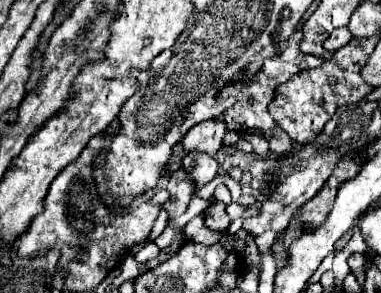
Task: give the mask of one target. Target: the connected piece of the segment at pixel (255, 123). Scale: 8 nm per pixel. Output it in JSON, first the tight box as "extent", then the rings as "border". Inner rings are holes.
{"extent":[220,35,324,141],"border":[[[291,35],[284,51],[278,53],[276,57],[272,57],[272,59],[266,59],[260,73],[248,75],[248,77],[246,77],[246,83],[234,81],[234,83],[228,83],[226,87],[222,87],[220,99],[228,99],[228,97],[234,97],[234,99],[236,99],[236,103],[234,103],[234,105],[228,109],[228,113],[222,117],[222,121],[226,121],[226,125],[228,125],[228,129],[240,131],[242,135],[244,135],[246,131],[260,129],[268,141],[274,137],[274,135],[272,135],[272,129],[274,129],[276,121],[274,121],[274,119],[270,117],[270,113],[268,113],[268,103],[274,99],[274,89],[276,89],[280,83],[286,83],[292,75],[296,75],[296,73],[300,73],[300,71],[304,71],[304,69],[320,67],[320,65],[324,63],[320,57],[302,53],[300,50],[301,41],[302,38],[296,38],[295,41]]]}

